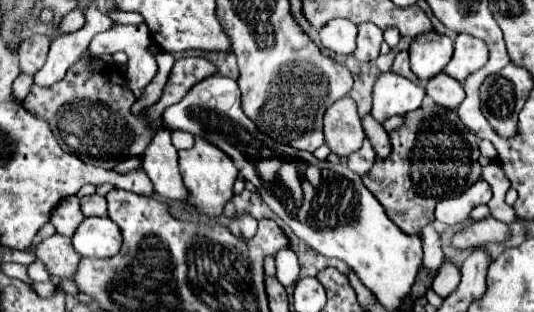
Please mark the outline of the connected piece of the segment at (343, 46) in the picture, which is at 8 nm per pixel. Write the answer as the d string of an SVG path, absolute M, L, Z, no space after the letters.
M335 18L321 28L321 42L335 54L351 54L355 50L357 26L351 20Z

